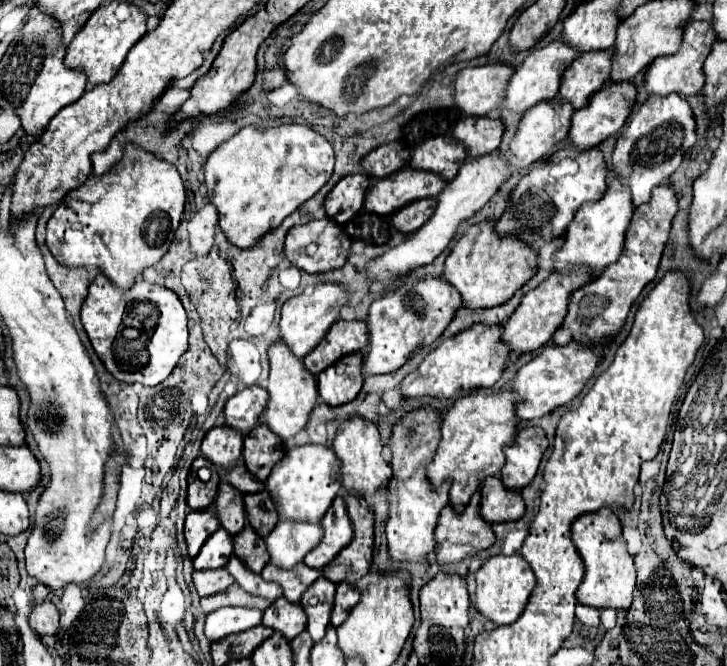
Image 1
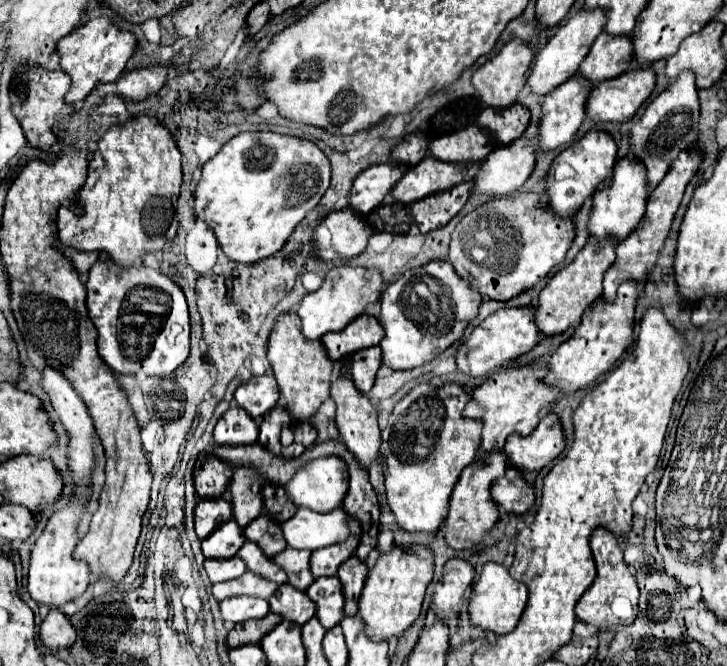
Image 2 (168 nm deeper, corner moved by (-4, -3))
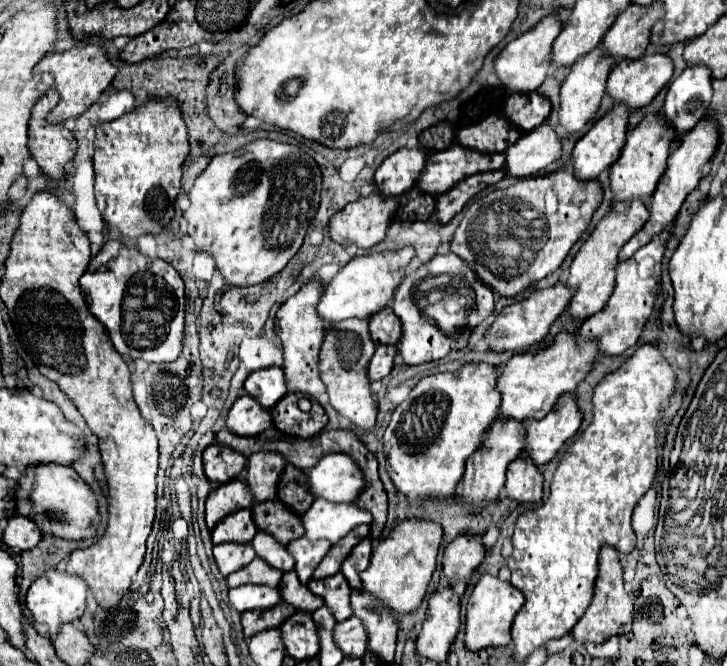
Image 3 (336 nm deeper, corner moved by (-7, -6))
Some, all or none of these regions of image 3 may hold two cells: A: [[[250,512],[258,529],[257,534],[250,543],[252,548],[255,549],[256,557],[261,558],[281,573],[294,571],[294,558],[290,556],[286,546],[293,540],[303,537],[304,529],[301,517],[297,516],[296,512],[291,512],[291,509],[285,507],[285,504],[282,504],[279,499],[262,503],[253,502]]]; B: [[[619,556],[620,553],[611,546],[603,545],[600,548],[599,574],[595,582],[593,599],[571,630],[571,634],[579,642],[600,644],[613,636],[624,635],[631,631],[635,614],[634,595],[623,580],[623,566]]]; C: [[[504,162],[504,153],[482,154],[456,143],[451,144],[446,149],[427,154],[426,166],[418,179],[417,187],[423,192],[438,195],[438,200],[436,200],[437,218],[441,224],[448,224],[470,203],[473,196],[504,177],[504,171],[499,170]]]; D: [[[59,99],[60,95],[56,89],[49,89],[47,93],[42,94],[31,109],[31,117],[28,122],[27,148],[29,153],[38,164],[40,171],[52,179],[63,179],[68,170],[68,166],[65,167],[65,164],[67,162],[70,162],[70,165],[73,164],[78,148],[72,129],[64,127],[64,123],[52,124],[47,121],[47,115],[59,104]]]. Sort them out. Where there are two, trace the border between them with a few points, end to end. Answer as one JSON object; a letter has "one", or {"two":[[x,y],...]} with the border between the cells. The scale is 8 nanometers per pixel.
{"A":{"two":[[258,531],[261,530],[269,533],[285,547]]},"B":"one","C":{"two":[[498,170],[472,173],[438,195]]},"D":"one"}

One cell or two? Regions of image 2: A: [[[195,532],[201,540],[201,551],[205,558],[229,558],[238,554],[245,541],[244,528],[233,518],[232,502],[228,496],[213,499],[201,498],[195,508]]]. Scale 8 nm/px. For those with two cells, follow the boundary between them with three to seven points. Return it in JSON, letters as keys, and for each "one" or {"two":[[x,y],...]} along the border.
{"A":{"two":[[232,518],[220,524],[201,540]]}}

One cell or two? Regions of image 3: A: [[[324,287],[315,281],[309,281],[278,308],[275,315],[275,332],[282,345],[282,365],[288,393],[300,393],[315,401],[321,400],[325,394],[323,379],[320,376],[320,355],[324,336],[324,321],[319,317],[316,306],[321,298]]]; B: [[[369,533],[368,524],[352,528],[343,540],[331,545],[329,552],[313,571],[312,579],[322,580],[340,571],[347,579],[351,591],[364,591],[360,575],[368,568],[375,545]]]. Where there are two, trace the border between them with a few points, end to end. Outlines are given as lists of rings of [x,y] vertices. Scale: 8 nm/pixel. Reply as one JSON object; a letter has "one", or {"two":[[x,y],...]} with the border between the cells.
{"A":"one","B":{"two":[[368,537],[361,539],[350,550],[344,558],[340,570]]}}

